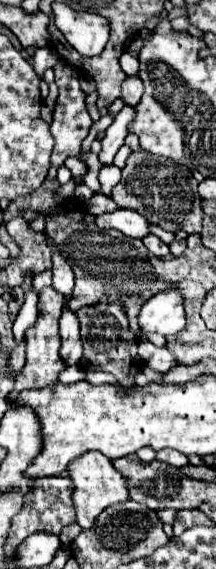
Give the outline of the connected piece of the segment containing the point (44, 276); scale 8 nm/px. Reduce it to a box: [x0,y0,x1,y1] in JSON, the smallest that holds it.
[31,272,51,294]

